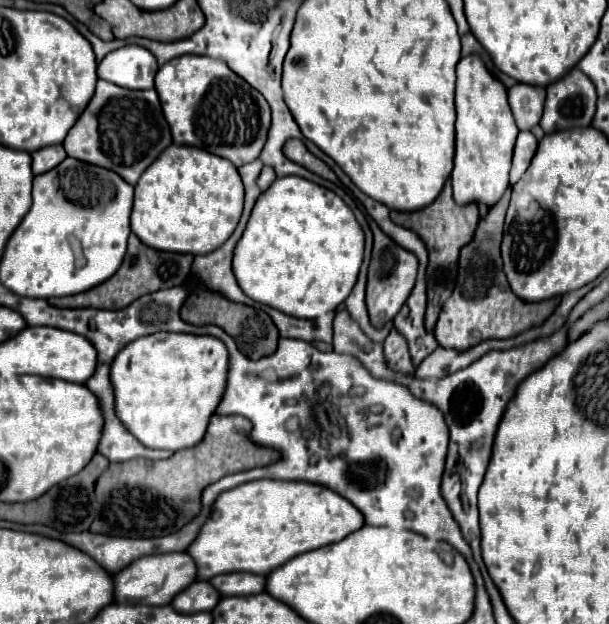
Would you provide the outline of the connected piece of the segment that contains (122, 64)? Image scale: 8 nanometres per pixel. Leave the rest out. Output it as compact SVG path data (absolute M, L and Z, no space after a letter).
M140 45L114 49L98 63L98 79L126 89L152 89L156 71L156 57Z

